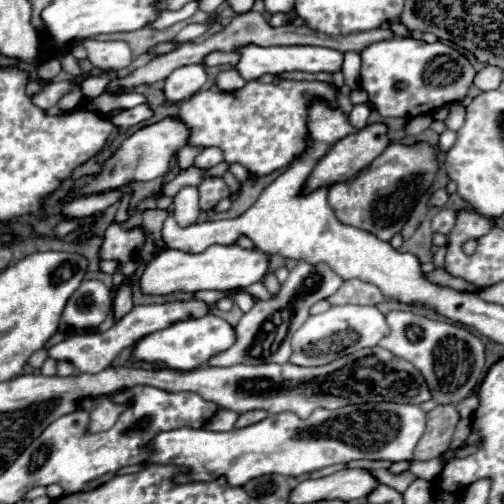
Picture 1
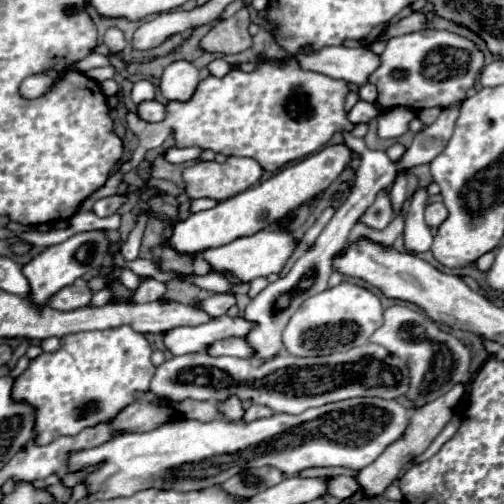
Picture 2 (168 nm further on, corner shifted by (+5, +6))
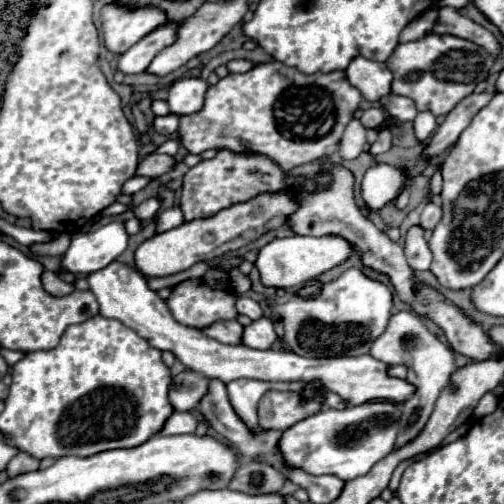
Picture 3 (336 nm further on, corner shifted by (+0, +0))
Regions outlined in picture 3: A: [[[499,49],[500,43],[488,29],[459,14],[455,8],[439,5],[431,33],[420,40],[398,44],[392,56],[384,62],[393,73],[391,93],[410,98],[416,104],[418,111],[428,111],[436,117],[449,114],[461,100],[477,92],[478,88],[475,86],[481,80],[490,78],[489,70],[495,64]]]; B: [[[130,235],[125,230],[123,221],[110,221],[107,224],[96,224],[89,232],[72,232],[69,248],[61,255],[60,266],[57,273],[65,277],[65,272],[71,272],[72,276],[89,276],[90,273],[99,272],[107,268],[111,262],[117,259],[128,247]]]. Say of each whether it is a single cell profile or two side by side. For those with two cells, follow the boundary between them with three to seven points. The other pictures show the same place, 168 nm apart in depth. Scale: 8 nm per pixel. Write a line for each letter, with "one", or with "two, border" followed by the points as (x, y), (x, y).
A: two, border (431, 33), (449, 33), (463, 37), (478, 43), (495, 57)
B: one

